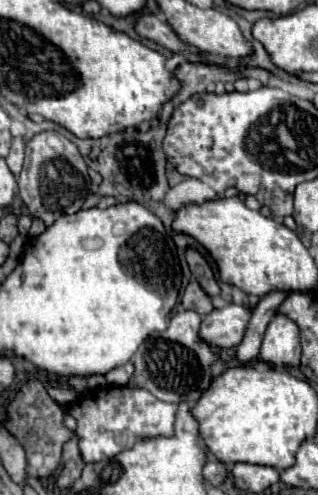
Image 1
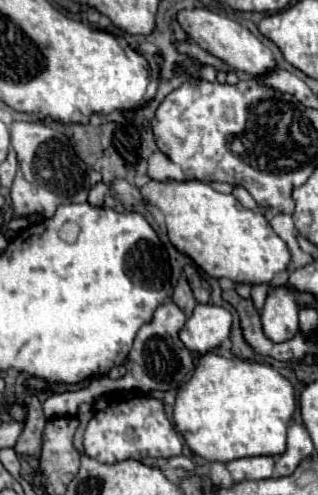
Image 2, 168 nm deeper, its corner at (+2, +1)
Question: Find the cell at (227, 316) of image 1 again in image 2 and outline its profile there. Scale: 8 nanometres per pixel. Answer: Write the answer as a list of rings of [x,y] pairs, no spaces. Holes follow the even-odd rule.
[[[198,305],[186,321],[180,339],[192,353],[208,353],[230,337],[232,313],[218,305]]]

